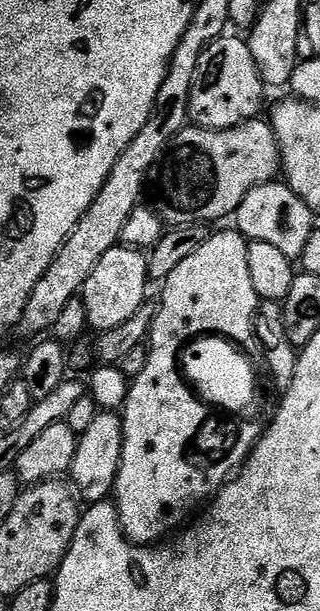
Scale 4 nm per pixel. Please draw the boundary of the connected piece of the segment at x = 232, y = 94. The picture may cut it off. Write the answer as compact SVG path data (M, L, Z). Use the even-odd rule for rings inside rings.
M225 36L211 42L198 60L198 72L194 72L194 84L190 92L189 119L207 130L234 128L243 122L261 117L266 87L258 72L258 64L243 37Z

